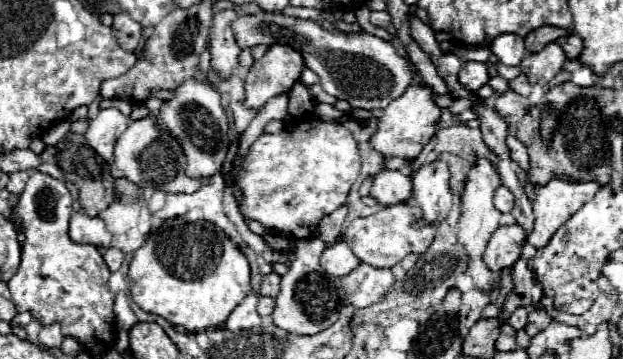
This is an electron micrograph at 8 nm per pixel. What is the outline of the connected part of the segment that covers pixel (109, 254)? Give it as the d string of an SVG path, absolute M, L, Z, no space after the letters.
M110 247L110 249L106 249L106 253L104 253L104 261L106 261L108 269L114 273L114 271L120 269L120 265L122 265L122 261L124 261L124 253L122 253L120 249L116 249L116 247Z

